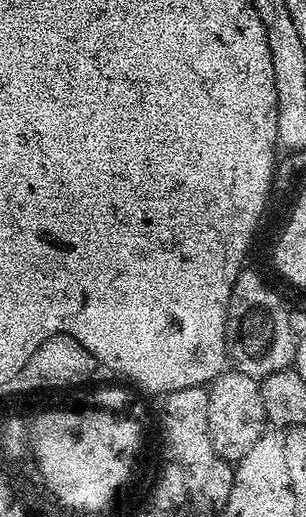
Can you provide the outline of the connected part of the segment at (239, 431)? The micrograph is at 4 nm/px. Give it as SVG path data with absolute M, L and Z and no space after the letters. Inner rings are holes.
M225 371L207 386L207 391L210 399L208 422L214 451L230 462L239 463L270 428L266 407L262 407L260 381L239 371Z

